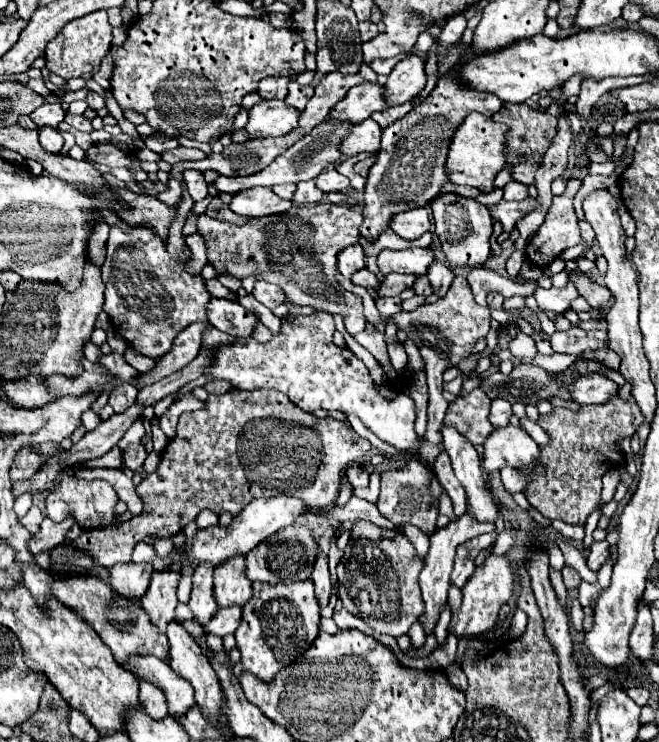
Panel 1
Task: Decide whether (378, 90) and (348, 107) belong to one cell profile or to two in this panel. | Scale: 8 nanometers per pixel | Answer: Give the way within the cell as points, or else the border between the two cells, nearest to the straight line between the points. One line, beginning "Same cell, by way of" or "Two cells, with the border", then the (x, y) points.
Same cell, by way of (351, 107)

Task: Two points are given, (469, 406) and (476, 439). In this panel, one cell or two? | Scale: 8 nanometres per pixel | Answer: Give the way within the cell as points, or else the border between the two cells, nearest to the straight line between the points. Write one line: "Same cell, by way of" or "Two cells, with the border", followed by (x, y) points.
Same cell, by way of (474, 422)

